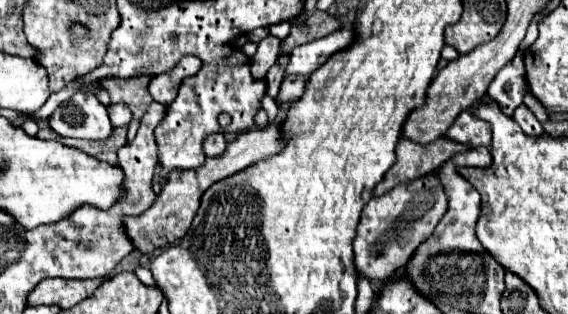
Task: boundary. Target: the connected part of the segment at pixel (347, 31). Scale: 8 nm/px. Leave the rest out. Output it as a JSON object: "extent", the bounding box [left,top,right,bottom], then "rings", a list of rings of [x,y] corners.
{"extent":[284,26,356,76],"rings":[[[354,26],[336,30],[336,32],[332,32],[332,34],[324,36],[324,38],[318,38],[318,40],[312,40],[312,42],[304,44],[304,46],[298,46],[292,52],[290,64],[288,64],[284,74],[286,76],[292,76],[292,74],[312,74],[332,54],[346,50],[352,44],[352,40],[356,40]]]}

